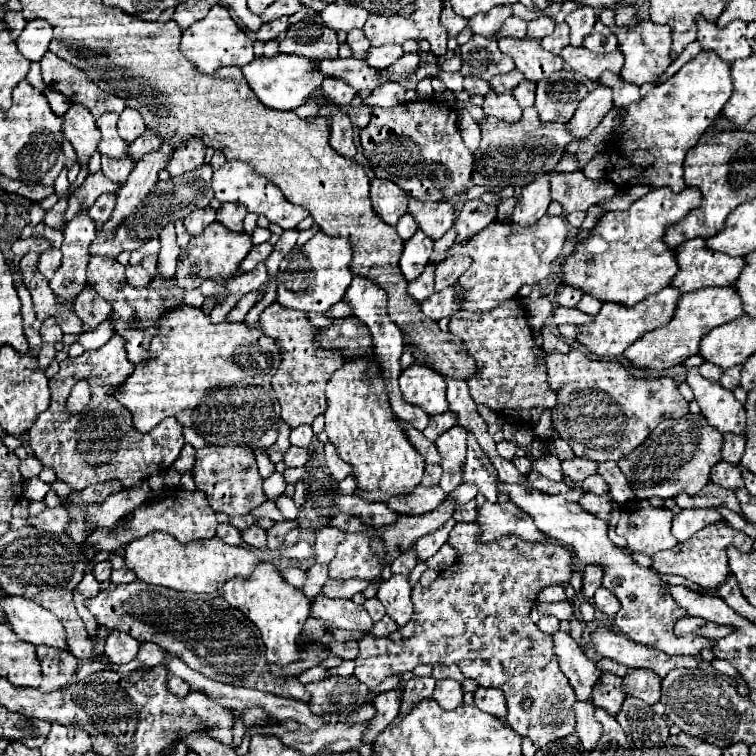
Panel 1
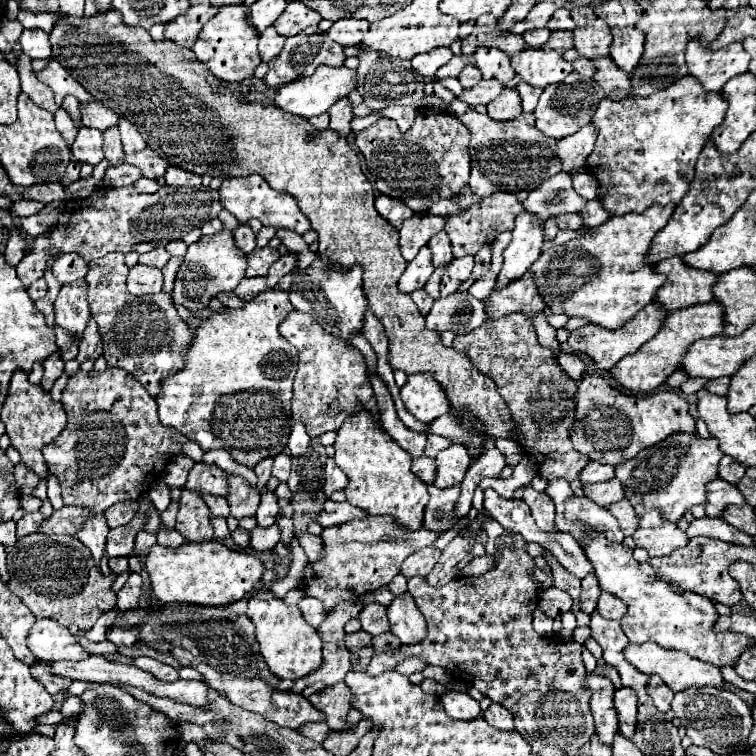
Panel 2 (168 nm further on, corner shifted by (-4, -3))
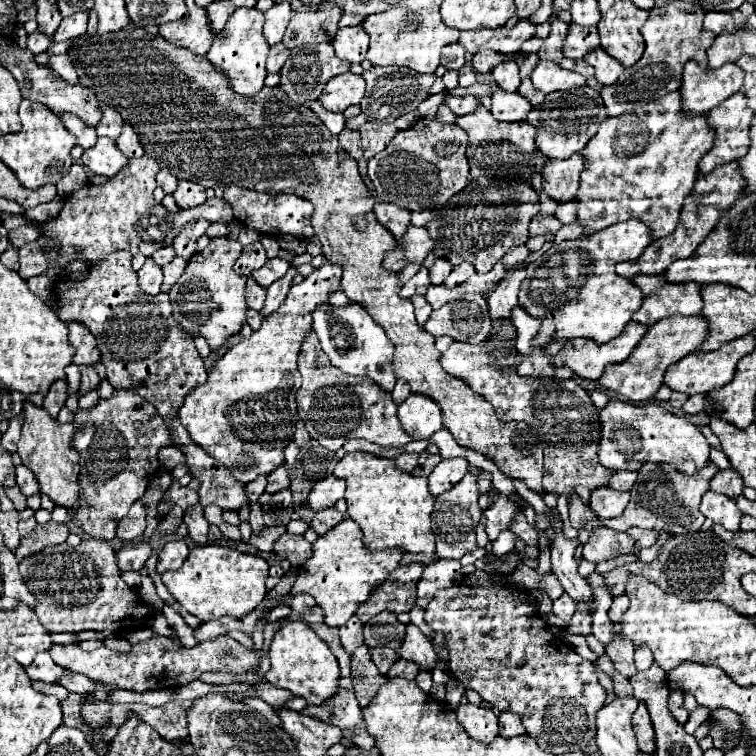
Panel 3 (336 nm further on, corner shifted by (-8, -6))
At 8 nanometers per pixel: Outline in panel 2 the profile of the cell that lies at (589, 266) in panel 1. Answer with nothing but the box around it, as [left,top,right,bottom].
[532,205,676,329]

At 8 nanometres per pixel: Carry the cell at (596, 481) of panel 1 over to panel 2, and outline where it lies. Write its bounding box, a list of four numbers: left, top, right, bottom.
[570,478,624,507]

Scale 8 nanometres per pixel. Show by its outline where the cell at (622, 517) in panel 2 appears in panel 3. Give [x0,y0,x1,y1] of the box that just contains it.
[628,528,658,548]

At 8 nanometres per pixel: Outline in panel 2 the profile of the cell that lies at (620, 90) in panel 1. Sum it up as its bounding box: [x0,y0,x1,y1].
[594,57,632,97]

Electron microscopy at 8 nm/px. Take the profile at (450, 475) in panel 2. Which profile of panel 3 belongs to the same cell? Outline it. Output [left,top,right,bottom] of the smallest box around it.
[428,458,468,496]

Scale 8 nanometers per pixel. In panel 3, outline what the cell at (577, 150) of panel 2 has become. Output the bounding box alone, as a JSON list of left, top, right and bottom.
[542,154,584,202]

